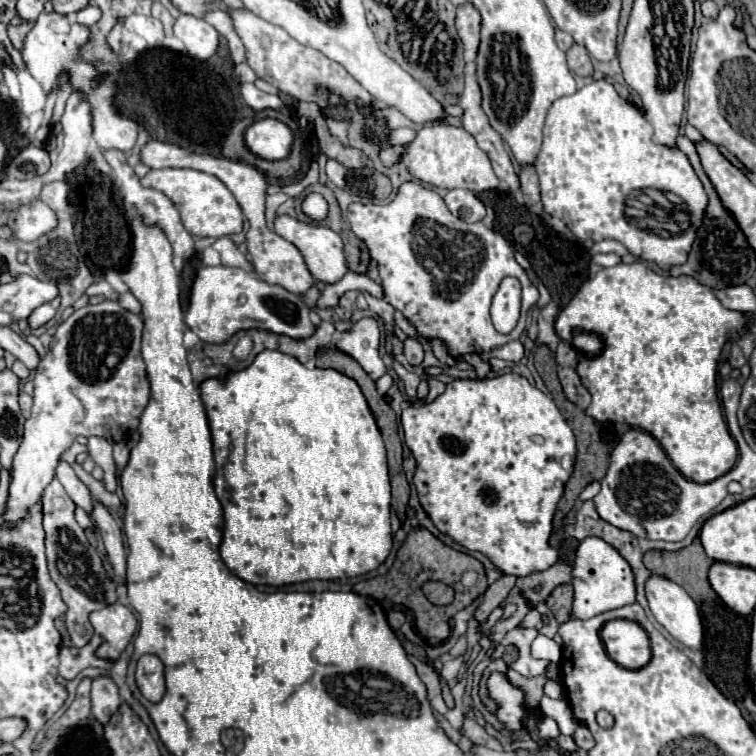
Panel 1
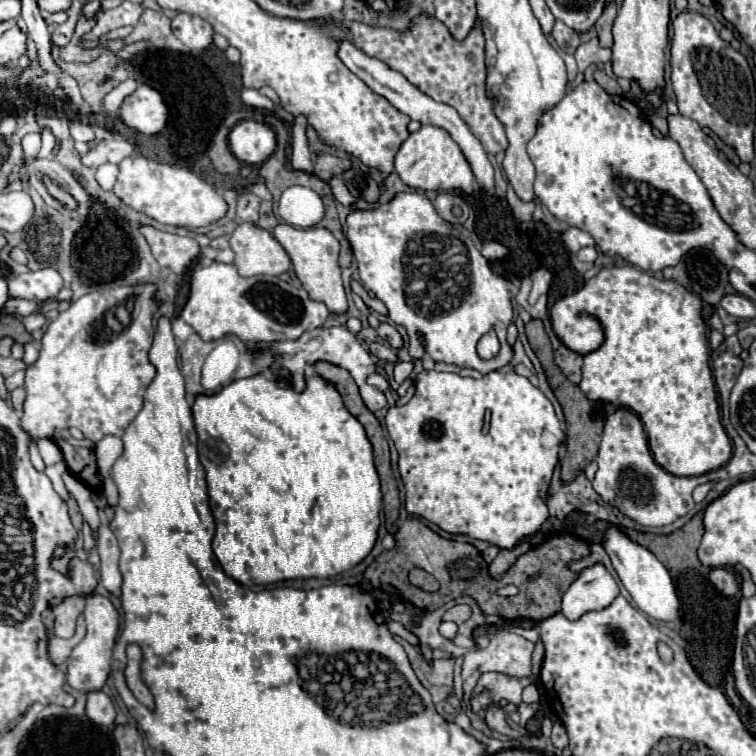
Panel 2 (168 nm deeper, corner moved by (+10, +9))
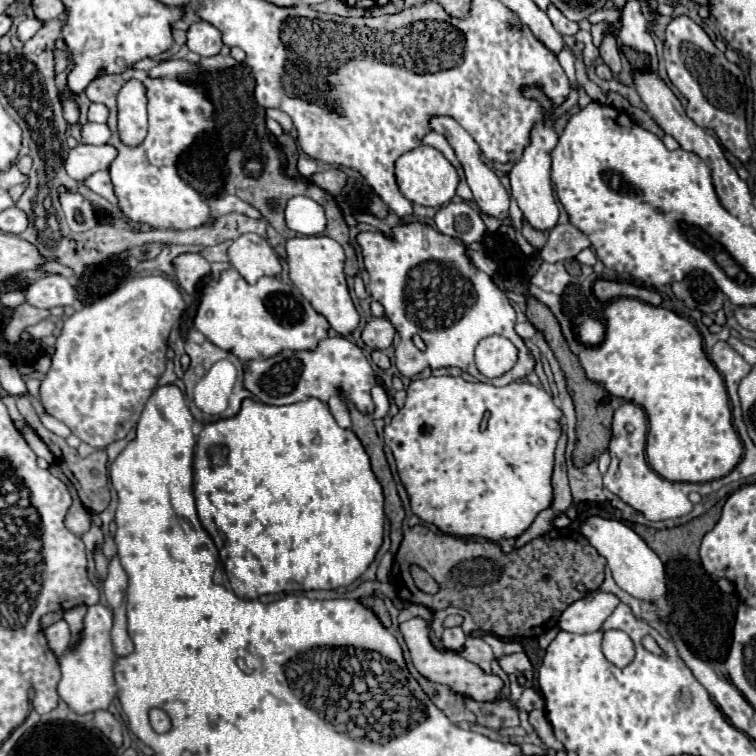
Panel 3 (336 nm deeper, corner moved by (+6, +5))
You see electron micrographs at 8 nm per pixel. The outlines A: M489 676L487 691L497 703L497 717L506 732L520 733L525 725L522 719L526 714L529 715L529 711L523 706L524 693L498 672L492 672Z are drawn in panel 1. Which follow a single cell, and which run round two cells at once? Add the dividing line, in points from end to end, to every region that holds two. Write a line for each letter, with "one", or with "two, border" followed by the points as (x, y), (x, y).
A: one

